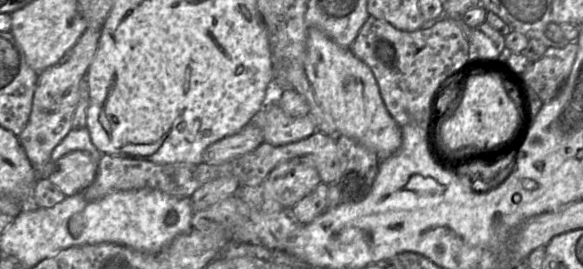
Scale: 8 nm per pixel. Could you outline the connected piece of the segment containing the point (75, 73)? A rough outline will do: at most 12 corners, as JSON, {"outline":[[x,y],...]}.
{"outline":[[101,28],[38,73],[18,140],[38,178],[72,130]]}

